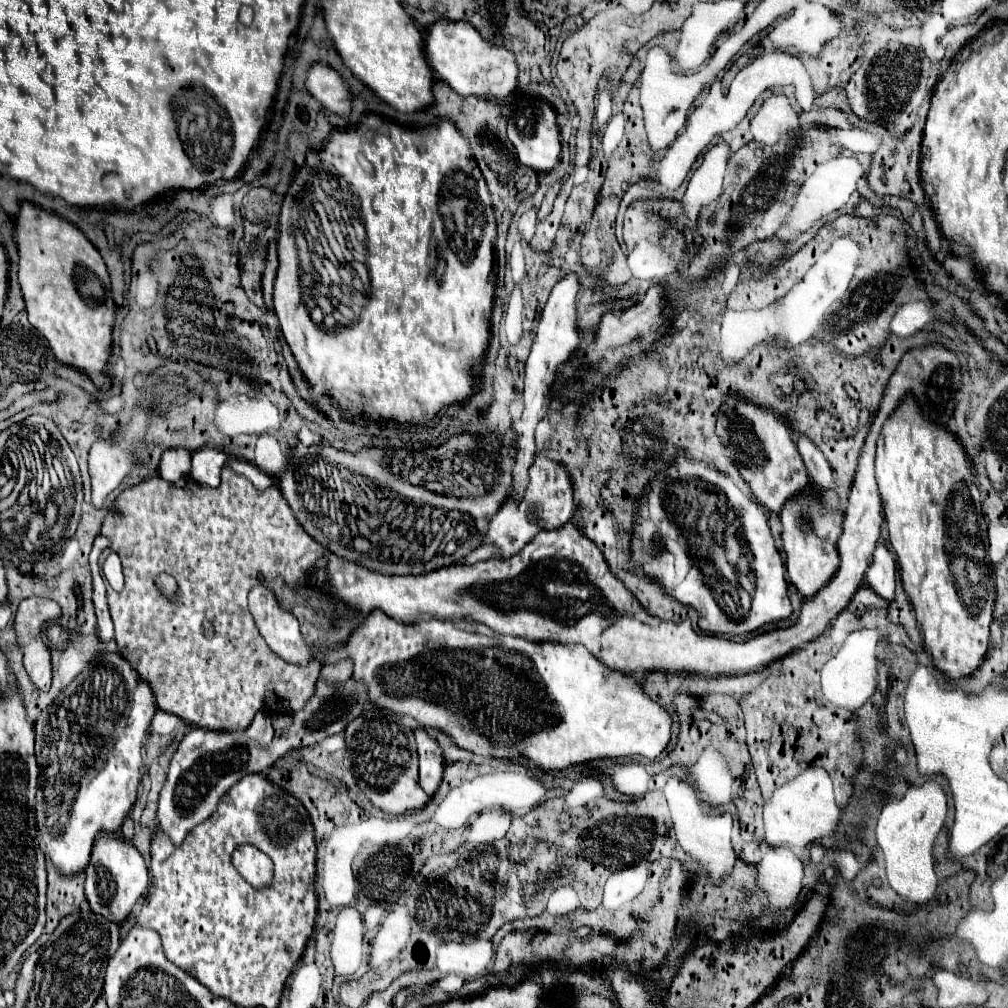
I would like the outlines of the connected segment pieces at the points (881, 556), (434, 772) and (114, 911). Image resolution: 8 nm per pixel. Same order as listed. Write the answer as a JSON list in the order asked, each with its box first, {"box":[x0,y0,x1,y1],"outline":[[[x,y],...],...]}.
[{"box":[865,541,895,601],"outline":[[[879,541],[875,555],[873,555],[873,563],[867,569],[865,575],[865,583],[885,601],[893,601],[895,595],[895,559],[891,555],[891,551],[887,549],[887,545],[883,541]]]},{"box":[415,729,445,795],"outline":[[[415,729],[417,739],[417,753],[419,753],[419,785],[429,795],[435,795],[435,791],[441,785],[445,759],[439,743],[425,733],[425,729]]]},{"box":[85,835,149,923],"outline":[[[101,835],[93,847],[89,867],[85,869],[85,897],[93,913],[107,917],[109,921],[121,923],[131,913],[137,899],[149,885],[149,871],[141,853],[125,839],[113,835]]]}]

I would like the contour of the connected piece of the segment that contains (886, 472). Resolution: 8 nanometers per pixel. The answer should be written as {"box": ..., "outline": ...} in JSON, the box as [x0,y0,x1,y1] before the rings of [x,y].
{"box":[875,397,995,679],"outline":[[[905,397],[903,403],[899,405],[899,409],[893,413],[893,417],[887,419],[887,425],[883,425],[883,433],[881,433],[881,441],[877,445],[877,457],[875,457],[875,477],[877,477],[877,485],[879,485],[879,493],[885,505],[885,521],[887,521],[887,529],[889,529],[889,541],[893,545],[895,557],[897,557],[897,565],[899,565],[899,573],[901,573],[901,581],[903,581],[903,589],[905,595],[909,597],[913,609],[915,609],[915,617],[917,623],[921,627],[923,633],[923,645],[925,651],[931,655],[933,665],[945,673],[947,679],[961,679],[961,677],[969,677],[975,673],[975,669],[983,663],[983,659],[987,657],[987,649],[989,649],[989,625],[993,621],[993,603],[995,603],[995,577],[993,577],[993,563],[989,559],[989,541],[987,541],[987,523],[983,521],[983,511],[981,511],[981,495],[979,495],[979,479],[973,473],[971,461],[963,449],[963,445],[957,441],[955,435],[947,433],[943,427],[927,421],[921,413],[919,407],[913,403],[913,397]]]}

